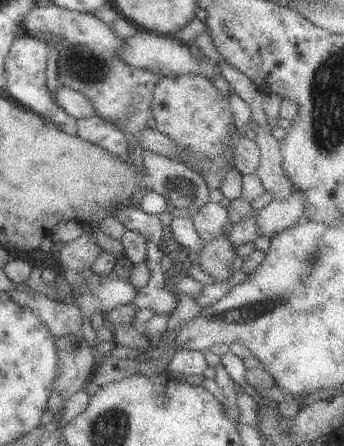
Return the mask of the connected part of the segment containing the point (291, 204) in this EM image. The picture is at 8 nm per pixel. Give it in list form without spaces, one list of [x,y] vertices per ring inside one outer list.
[[[293,191],[284,200],[272,200],[258,211],[256,219],[259,236],[272,238],[285,228],[303,220],[303,196]]]

